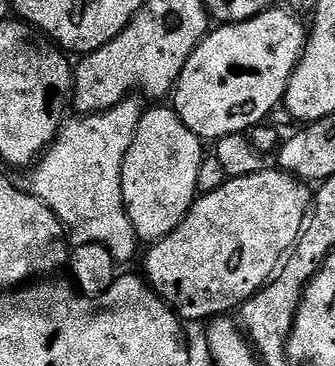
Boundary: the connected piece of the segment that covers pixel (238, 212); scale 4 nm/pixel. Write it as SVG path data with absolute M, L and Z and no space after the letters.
M264 169L249 177L228 178L221 189L208 195L199 195L189 213L158 243L150 244L142 270L151 288L171 306L180 320L210 321L242 308L244 303L263 288L264 283L279 270L308 218L313 206L313 191L304 180L296 179L282 169Z

